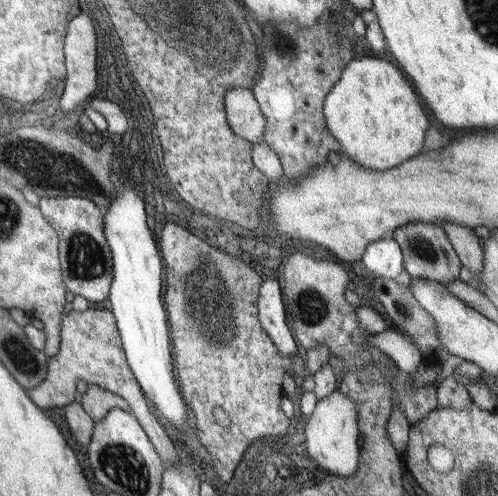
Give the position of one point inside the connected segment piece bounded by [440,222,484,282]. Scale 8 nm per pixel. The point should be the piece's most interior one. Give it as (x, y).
(465, 242)

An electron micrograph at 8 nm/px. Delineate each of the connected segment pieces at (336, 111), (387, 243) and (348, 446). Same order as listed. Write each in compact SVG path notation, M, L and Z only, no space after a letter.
M378 57L352 59L323 104L326 127L346 154L370 171L385 171L406 162L424 146L430 116L420 104L420 95L400 67Z
M391 235L366 247L362 260L376 277L394 279L402 272L403 254L400 245Z
M339 391L316 402L314 412L307 420L306 444L312 462L318 462L330 474L346 477L354 474L358 466L358 439L356 406Z

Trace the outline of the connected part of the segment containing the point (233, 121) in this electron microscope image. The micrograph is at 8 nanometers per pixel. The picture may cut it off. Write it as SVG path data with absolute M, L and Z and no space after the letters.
M234 87L226 91L224 100L227 121L232 132L252 144L264 140L266 118L253 91L244 87Z

